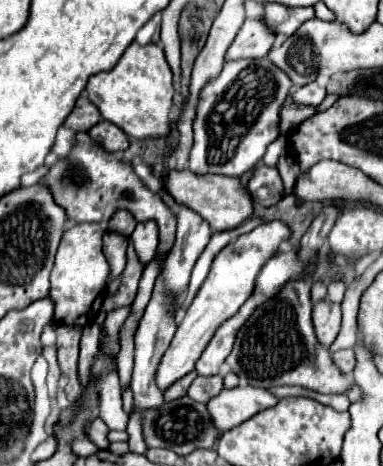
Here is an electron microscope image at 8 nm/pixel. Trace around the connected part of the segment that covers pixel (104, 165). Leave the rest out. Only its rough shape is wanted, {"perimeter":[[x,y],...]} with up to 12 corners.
{"perimeter":[[86,132],[44,184],[74,222],[106,224],[118,208],[156,220],[158,252],[176,214],[132,164]]}

